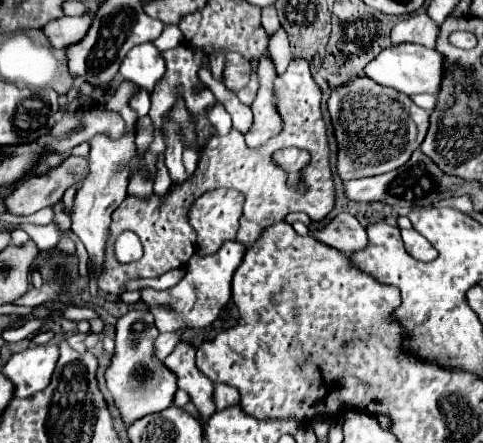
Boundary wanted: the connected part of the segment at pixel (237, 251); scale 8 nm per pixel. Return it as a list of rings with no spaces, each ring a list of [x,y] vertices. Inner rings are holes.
[[[227,241],[213,255],[207,255],[207,257],[193,255],[187,263],[185,277],[175,287],[167,289],[167,291],[155,291],[151,287],[143,289],[141,299],[153,307],[151,311],[155,315],[155,327],[161,333],[165,333],[165,331],[177,331],[177,329],[185,329],[185,327],[211,325],[215,321],[215,317],[219,317],[225,303],[231,299],[231,279],[243,259],[243,253],[245,253],[243,245],[239,245],[237,241]],[[161,303],[171,305],[173,311],[161,309]]]

